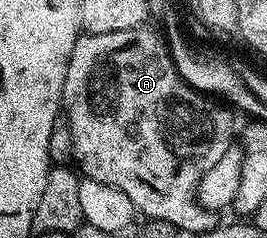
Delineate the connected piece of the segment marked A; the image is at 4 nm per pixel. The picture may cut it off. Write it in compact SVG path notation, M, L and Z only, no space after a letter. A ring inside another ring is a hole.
M149 29L82 33L69 57L61 93L63 113L69 118L74 142L73 157L80 173L99 180L99 184L111 184L111 188L127 192L127 200L131 200L134 211L141 216L149 210L149 158L189 158L189 150L177 150L173 138L165 138L165 142L145 142L145 138L165 134L165 130L157 130L157 126L161 126L157 118L169 118L169 114L161 114L161 110L181 110L181 106L169 106L169 102L189 102L189 110L197 110L197 134L213 134L213 126L217 126L217 154L213 154L213 146L209 146L209 158L222 159L223 152L235 142L234 135L233 138L229 135L234 115L182 80L164 37ZM109 126L117 126L117 134L121 134L121 130L125 130L125 134L133 130L133 134L141 134L141 142L109 138Z

